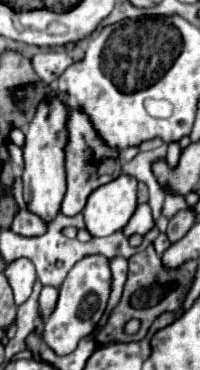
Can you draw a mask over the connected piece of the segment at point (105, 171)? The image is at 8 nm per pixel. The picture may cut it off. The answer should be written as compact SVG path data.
M72 109L68 117L68 145L66 145L66 171L68 171L68 191L62 201L62 213L64 215L78 215L88 195L98 189L100 185L112 181L120 175L120 163L118 163L118 151L110 149L94 131L88 115L84 115L80 109Z

